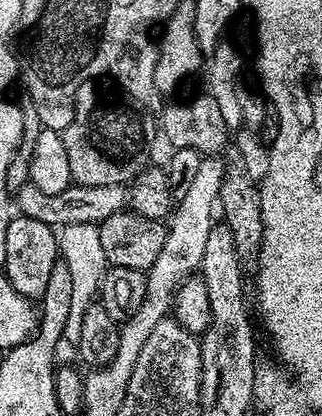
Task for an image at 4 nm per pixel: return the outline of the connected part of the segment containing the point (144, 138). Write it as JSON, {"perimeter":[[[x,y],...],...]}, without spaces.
{"perimeter":[[[85,82],[77,89],[70,124],[60,131],[63,144],[67,148],[67,158],[71,163],[73,182],[79,186],[125,186],[132,183],[142,170],[150,165],[153,141],[159,138],[159,122],[145,110],[132,106],[116,89],[100,90],[100,85]]]}

